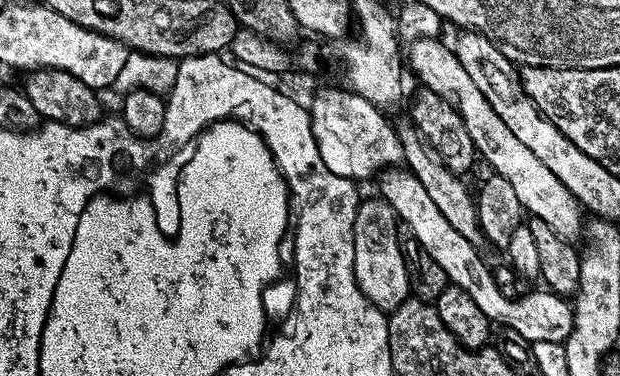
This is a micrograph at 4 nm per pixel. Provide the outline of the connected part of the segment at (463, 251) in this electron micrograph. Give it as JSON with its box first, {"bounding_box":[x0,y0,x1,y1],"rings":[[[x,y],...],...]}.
{"bounding_box":[379,168,574,344],"rings":[[[387,168],[381,172],[379,181],[379,196],[393,208],[403,226],[410,229],[409,234],[417,240],[419,247],[444,270],[447,280],[453,286],[468,293],[468,297],[471,297],[493,324],[515,329],[527,344],[536,341],[556,341],[563,344],[571,335],[574,328],[573,306],[563,296],[549,289],[532,291],[526,295],[524,293],[515,298],[502,295],[495,283],[493,270],[478,253],[479,248],[449,225],[425,192],[424,185],[408,169]]]}

